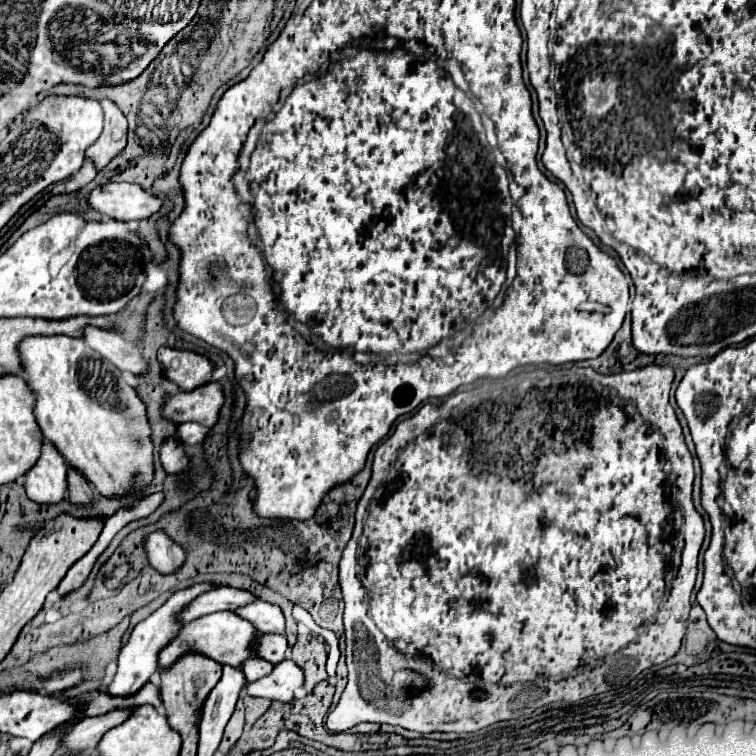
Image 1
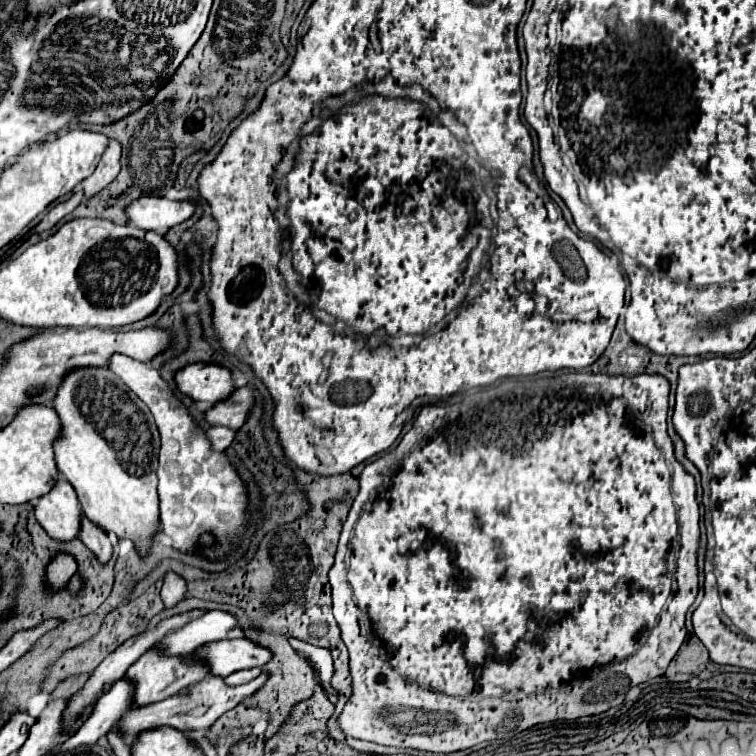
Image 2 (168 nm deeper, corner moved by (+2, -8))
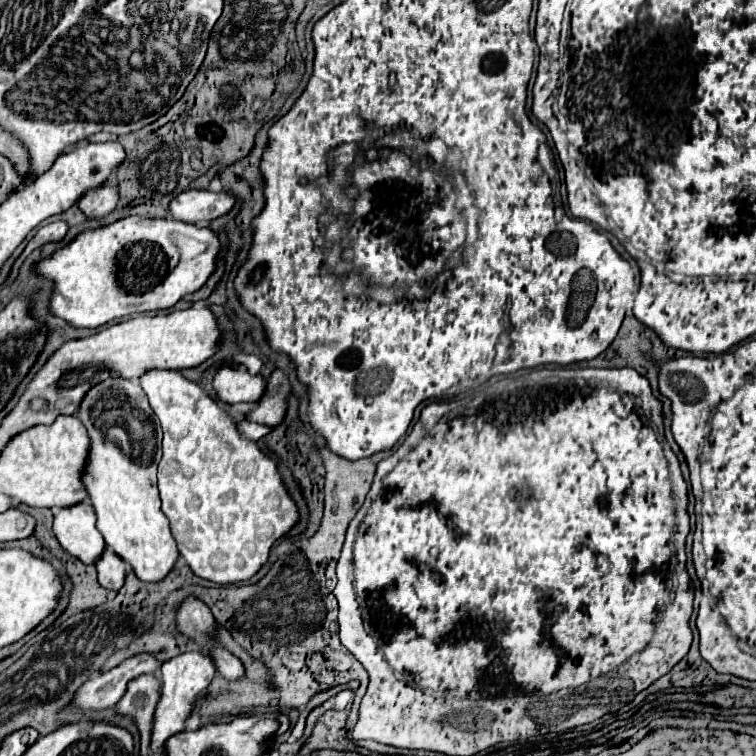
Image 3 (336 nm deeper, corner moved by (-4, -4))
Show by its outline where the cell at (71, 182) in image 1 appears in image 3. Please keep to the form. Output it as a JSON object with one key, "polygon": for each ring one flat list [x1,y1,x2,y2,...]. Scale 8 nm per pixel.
{"polygon":[[54,222,54,224,48,224,48,226,40,228,40,230,36,232,36,236,28,242,22,258,26,258,30,252,34,252,36,248,40,248,40,246,44,246,44,244,48,244,48,242,60,242,60,240,66,236,66,230,68,230,66,222]]}

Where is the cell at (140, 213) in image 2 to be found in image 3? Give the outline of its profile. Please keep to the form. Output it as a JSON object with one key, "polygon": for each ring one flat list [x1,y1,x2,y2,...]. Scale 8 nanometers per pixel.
{"polygon":[[186,190,170,204,170,220,208,226,212,220,228,214,234,208,234,196,228,192]]}

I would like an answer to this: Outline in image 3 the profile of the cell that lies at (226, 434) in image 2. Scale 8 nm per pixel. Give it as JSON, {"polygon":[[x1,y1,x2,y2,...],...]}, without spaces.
{"polygon":[[244,420,238,424,238,430,242,436,250,438,250,440,260,440,262,436,270,434,272,432,272,426,264,426,264,424,256,424,256,422,250,422,250,420]]}

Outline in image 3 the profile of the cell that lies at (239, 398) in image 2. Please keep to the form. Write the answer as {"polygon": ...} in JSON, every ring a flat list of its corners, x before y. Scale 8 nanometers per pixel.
{"polygon":[[274,370,268,380,268,390,264,392,264,398,248,414,248,420,266,424,266,426,282,424,286,410,288,410,290,392,292,392,292,386,290,386,290,380,286,378,286,374,282,370]]}

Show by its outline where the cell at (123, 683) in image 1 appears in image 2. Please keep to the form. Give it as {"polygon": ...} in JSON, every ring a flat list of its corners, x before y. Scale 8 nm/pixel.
{"polygon":[[130,678,116,680,112,688,100,696,96,702,92,714,84,720,80,730,72,734,64,746,60,746,60,752,76,750,78,746,94,746,100,736,106,736,112,726,130,710,134,698,134,682]]}

